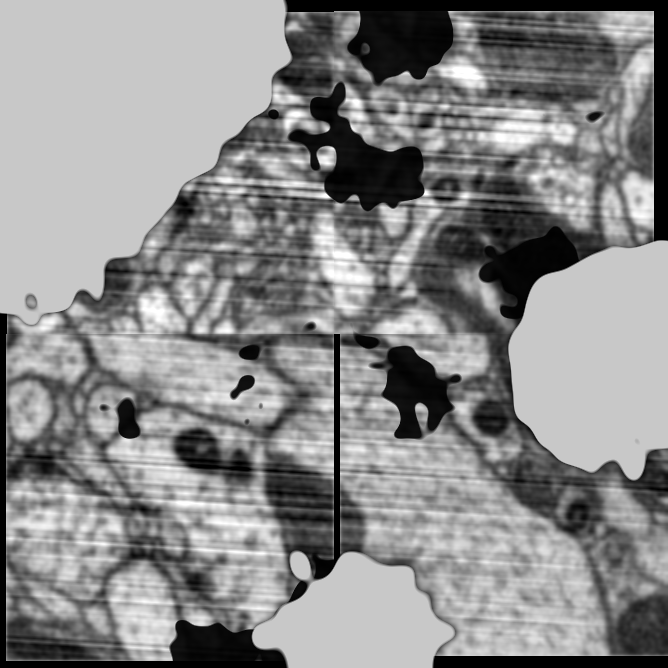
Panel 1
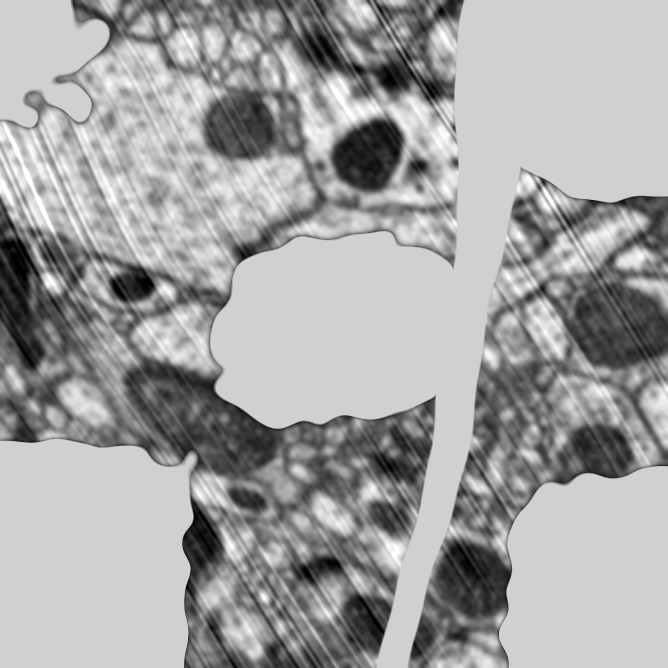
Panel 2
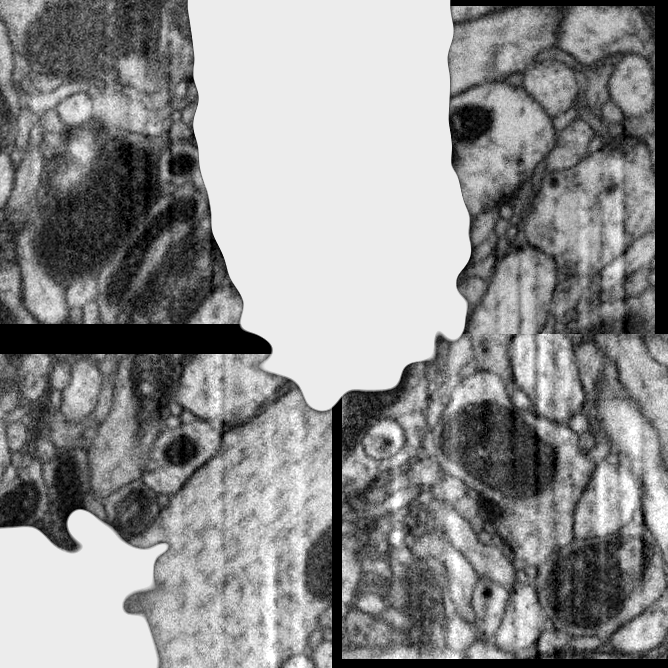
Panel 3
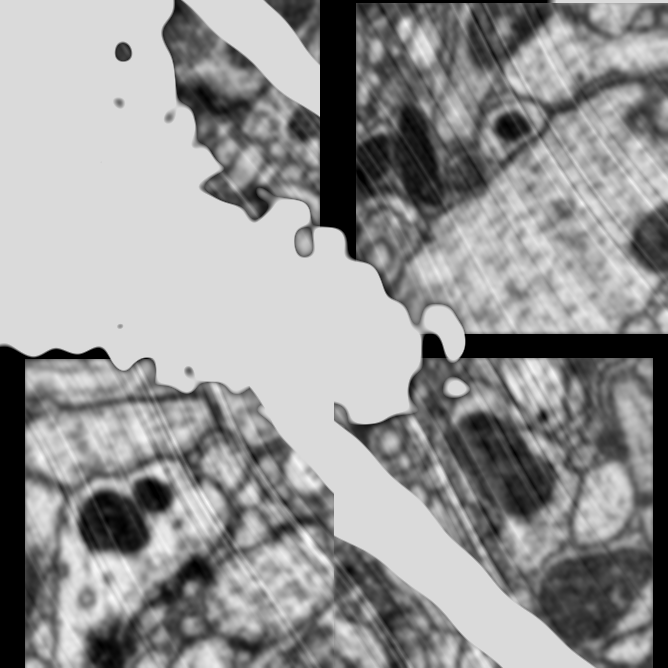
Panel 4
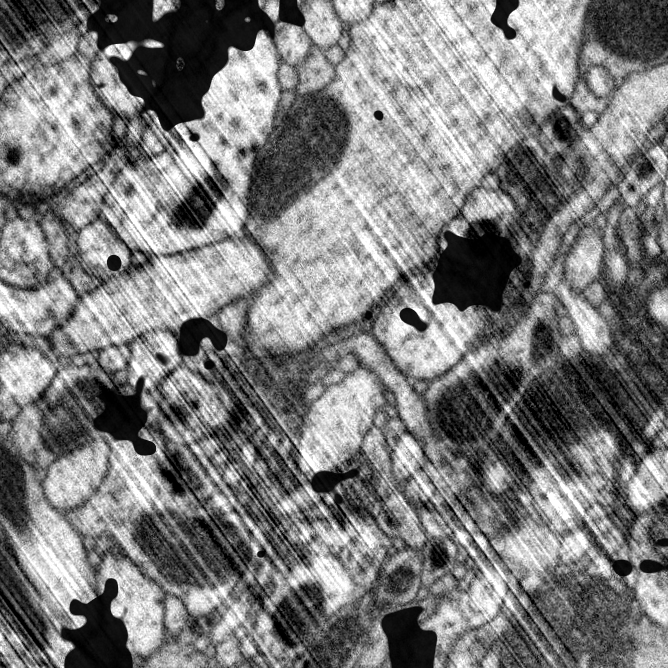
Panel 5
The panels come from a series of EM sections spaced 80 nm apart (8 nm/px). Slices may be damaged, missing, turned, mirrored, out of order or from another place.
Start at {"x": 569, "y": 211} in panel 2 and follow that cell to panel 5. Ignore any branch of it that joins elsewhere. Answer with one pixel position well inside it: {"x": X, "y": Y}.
{"x": 100, "y": 252}

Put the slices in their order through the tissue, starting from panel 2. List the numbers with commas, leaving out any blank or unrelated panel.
2, 4, 3, 1, 5

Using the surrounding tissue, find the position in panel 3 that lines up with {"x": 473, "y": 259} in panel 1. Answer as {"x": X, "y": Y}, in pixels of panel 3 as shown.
{"x": 166, "y": 238}

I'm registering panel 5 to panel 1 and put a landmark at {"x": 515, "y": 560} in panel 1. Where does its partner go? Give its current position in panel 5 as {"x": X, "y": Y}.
{"x": 504, "y": 93}

